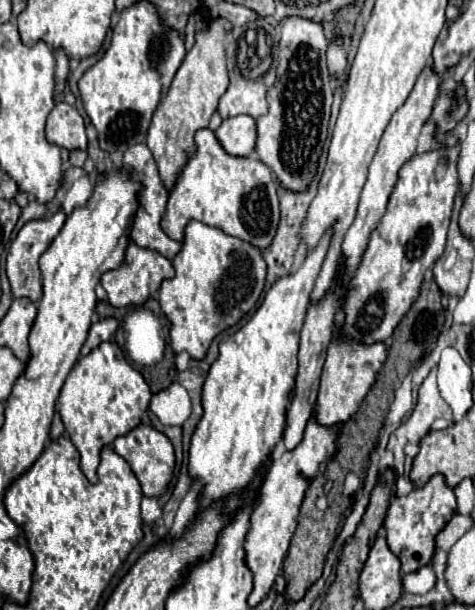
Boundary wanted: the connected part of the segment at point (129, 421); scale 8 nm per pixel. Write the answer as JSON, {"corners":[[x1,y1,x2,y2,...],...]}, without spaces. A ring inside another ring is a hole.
{"corners":[[103,342,91,354,81,356,73,370,69,372,61,394,61,418,67,436,81,454,81,470,93,484,97,480,99,454,105,446,111,446,115,438,129,434,141,424,141,414,147,412,151,402,151,392,143,376,129,366,123,350,115,342]]}

